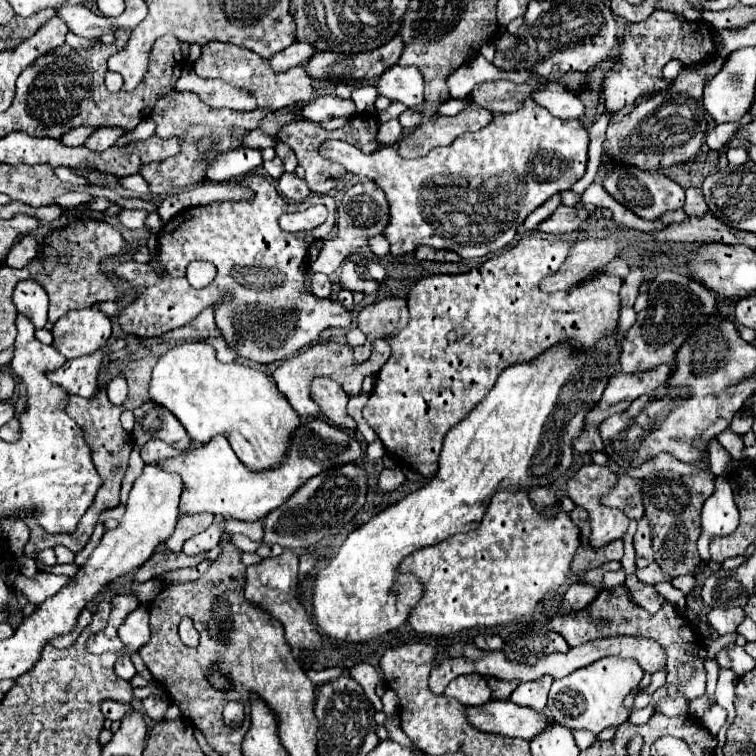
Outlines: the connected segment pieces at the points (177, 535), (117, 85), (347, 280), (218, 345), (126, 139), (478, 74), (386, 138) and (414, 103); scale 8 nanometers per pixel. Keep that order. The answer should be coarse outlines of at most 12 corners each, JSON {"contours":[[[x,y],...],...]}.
{"contours":[[[211,513],[183,515],[167,549],[181,553],[181,547],[193,535],[205,531],[215,517]],[[108,71],[105,85],[109,92],[121,90],[123,79],[119,73]],[[347,261],[343,267],[341,287],[349,291],[375,293],[377,281],[361,279],[355,263]],[[207,337],[219,363],[235,361],[235,353],[221,337]],[[145,119],[135,131],[119,137],[115,147],[125,147],[155,133],[153,121]],[[475,55],[449,75],[451,99],[463,99],[475,85],[509,79],[527,83],[529,73],[497,71]],[[397,119],[379,125],[379,147],[401,139],[403,129]],[[401,65],[377,79],[379,95],[409,109],[423,103],[421,73]]]}

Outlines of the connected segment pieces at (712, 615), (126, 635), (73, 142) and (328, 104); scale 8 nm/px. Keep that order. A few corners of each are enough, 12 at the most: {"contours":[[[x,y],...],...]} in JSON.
{"contours":[[[741,607],[711,609],[709,625],[719,633],[735,633],[745,619]],[[137,607],[119,627],[127,655],[149,641],[149,611]],[[91,127],[71,129],[59,141],[69,147],[83,145],[83,139],[89,137]],[[333,95],[311,101],[303,115],[311,121],[357,117],[355,103]]]}

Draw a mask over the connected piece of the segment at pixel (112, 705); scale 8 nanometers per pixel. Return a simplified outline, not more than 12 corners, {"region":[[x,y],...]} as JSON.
{"region":[[105,701],[101,713],[109,721],[119,721],[131,705]]}

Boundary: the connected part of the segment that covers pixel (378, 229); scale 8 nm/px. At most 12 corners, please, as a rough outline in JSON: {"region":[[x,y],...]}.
{"region":[[373,181],[343,193],[339,235],[325,241],[313,273],[335,273],[389,223],[385,193]]}

